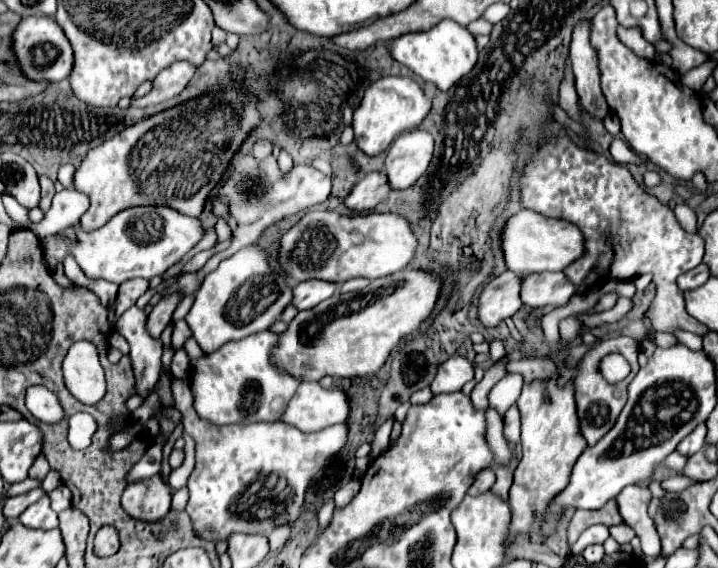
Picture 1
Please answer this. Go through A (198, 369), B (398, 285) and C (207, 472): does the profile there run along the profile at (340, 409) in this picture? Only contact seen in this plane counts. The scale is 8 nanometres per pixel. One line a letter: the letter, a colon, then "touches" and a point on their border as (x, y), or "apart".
A: touches (288, 400)
B: touches (310, 381)
C: touches (310, 432)

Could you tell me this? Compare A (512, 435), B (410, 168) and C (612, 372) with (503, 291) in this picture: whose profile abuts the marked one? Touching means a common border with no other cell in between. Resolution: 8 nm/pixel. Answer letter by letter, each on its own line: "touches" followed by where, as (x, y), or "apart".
A: apart
B: apart
C: apart

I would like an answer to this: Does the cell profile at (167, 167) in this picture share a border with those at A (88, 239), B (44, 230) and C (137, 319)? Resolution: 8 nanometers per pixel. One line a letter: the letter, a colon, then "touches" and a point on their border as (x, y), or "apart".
A: touches (137, 206)
B: touches (88, 202)
C: apart

